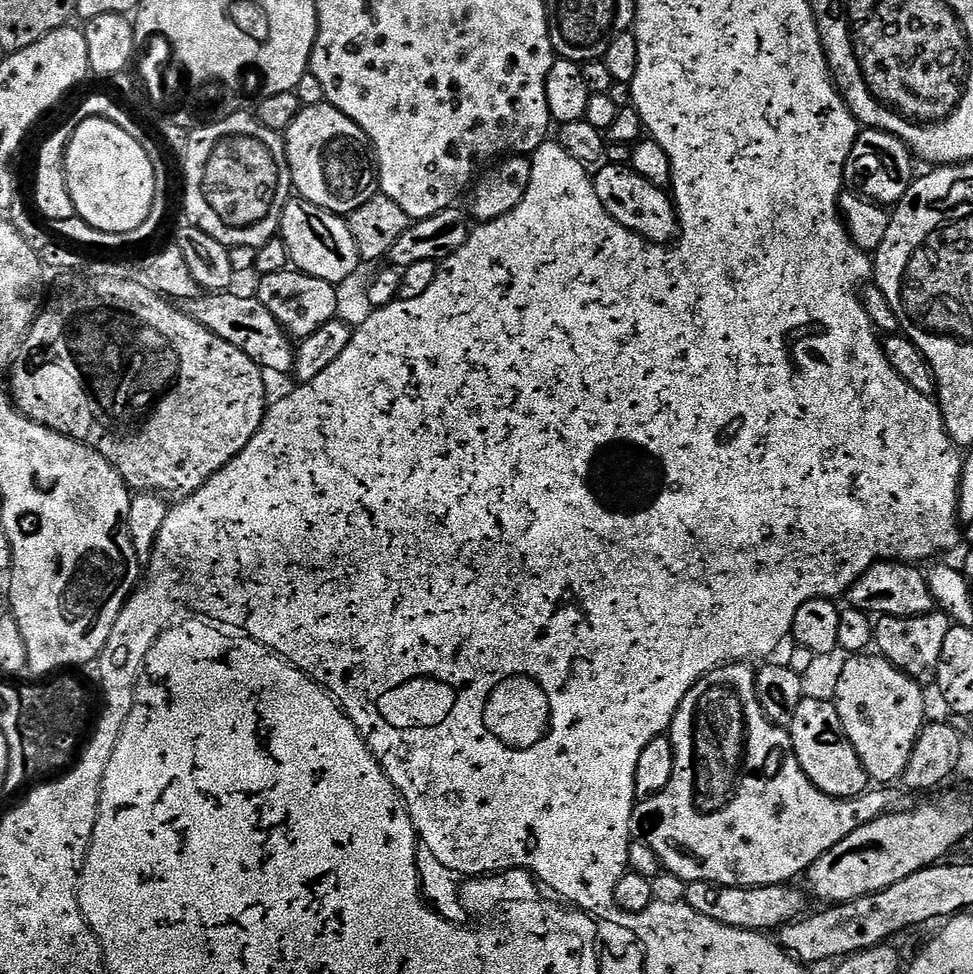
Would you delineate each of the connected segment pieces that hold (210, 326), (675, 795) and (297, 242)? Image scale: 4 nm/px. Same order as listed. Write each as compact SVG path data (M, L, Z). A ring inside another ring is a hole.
M225 290L219 292L208 292L201 294L192 300L185 301L184 311L193 320L198 321L200 325L204 326L216 337L222 338L224 341L230 342L231 345L238 346L242 349L247 356L256 361L261 366L268 364L267 371L272 372L288 372L291 373L294 368L294 344L291 339L286 338L286 334L270 310L266 309L266 306L261 304L257 297L240 296L238 294L232 294L233 292Z
M748 662L724 664L712 672L707 672L693 686L690 694L686 694L682 706L677 710L676 716L672 720L670 739L674 750L672 781L658 794L641 799L637 803L630 818L630 830L633 841L641 840L642 843L649 844L653 854L664 863L665 870L688 884L710 882L711 884L738 886L739 888L788 884L795 881L792 880L795 876L803 877L807 873L808 867L814 862L818 862L818 858L822 858L822 854L826 854L826 850L838 846L838 842L842 842L842 838L854 834L854 830L866 826L870 821L876 820L885 812L891 812L897 807L895 794L888 792L892 790L876 790L880 792L869 790L863 796L854 796L850 800L837 800L835 796L828 796L822 790L818 790L818 786L814 786L814 782L810 782L810 778L798 762L796 751L792 749L791 735L783 727L773 724L762 710L756 693L756 672L753 665Z
M299 198L289 199L284 212L280 215L279 235L284 236L284 248L292 259L291 267L297 272L304 272L307 276L322 278L326 282L337 286L343 285L343 280L348 280L356 272L356 267L362 264L360 249L352 236L352 228L345 217L337 216L335 212L328 212L325 208L319 208L310 203L309 200Z

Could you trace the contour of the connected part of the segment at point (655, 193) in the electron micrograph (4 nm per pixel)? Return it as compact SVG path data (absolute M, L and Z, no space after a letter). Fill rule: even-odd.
M605 163L599 169L601 172L594 176L596 193L604 209L618 223L626 226L626 230L649 240L651 244L671 245L678 235L678 213L671 195L639 176L627 163L611 163Z

